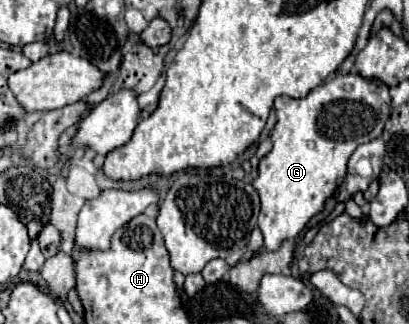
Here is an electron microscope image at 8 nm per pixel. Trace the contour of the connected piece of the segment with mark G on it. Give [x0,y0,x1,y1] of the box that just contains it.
[253,73,391,251]

